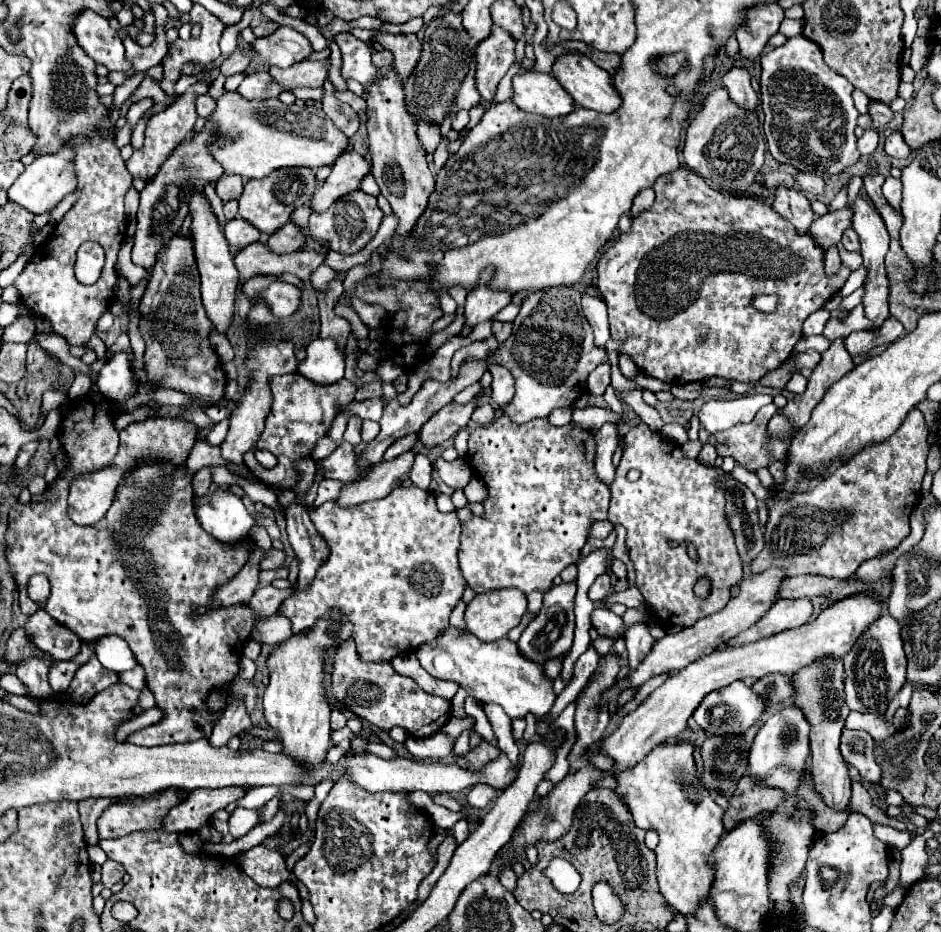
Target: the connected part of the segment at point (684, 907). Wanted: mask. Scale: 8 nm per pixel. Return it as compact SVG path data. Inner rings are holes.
M678 742L678 744L666 744L650 752L636 768L630 768L628 772L614 772L614 778L618 780L616 790L620 796L626 796L626 804L632 810L634 822L638 828L654 830L660 836L660 846L656 846L656 862L658 862L658 884L660 894L664 900L680 914L694 916L696 910L704 900L710 900L710 890L716 874L716 866L710 864L710 856L714 854L714 848L718 846L720 838L726 834L724 830L724 810L710 798L710 792L700 784L694 768L692 758L694 746L690 742Z

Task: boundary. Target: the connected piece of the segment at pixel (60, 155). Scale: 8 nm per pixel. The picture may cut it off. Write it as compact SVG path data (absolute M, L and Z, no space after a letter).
M62 148L60 152L54 154L42 154L38 156L30 166L26 166L26 170L18 176L18 180L12 184L12 188L8 190L8 198L12 202L18 202L20 206L24 206L26 210L34 212L34 214L42 214L46 210L56 208L56 204L70 192L76 190L76 170L74 170L74 158L76 152L72 148Z

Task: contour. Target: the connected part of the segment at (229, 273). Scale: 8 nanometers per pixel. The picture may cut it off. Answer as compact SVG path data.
M192 192L188 208L190 208L188 216L192 218L192 224L190 224L192 248L194 248L194 258L196 258L198 272L200 272L200 282L202 282L202 286L200 286L202 302L204 302L208 318L212 320L216 330L226 332L226 328L228 328L228 324L232 322L232 316L234 316L234 292L236 292L238 282L240 282L238 270L234 266L230 246L228 246L228 242L222 234L218 218L212 212L212 206L206 200L204 192Z

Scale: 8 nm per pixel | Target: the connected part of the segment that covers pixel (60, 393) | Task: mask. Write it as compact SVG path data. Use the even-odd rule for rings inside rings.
M48 390L44 392L44 400L42 400L42 416L46 418L50 410L54 410L56 406L60 406L66 400L64 390Z

